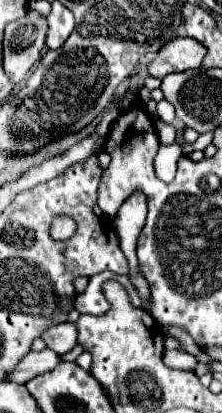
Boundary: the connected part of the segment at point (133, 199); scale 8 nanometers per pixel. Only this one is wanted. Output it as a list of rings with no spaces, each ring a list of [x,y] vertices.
[[[135,191],[127,197],[127,201],[121,205],[121,209],[117,213],[115,233],[119,237],[119,245],[129,261],[129,275],[131,275],[131,281],[135,283],[135,291],[139,291],[141,299],[151,299],[151,291],[149,291],[145,279],[141,277],[139,261],[135,255],[137,237],[143,229],[145,217],[147,217],[147,197],[143,191]]]

